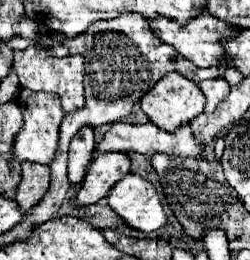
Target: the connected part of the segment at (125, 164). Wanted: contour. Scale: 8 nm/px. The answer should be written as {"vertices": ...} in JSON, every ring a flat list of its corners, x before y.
{"vertices":[[106,152,106,154,98,154,82,184,80,184,80,190,78,190,78,196,76,196,76,206,90,206,90,204,96,204,98,200,106,198,110,188,122,180,126,174,130,172,130,158,122,152]]}

